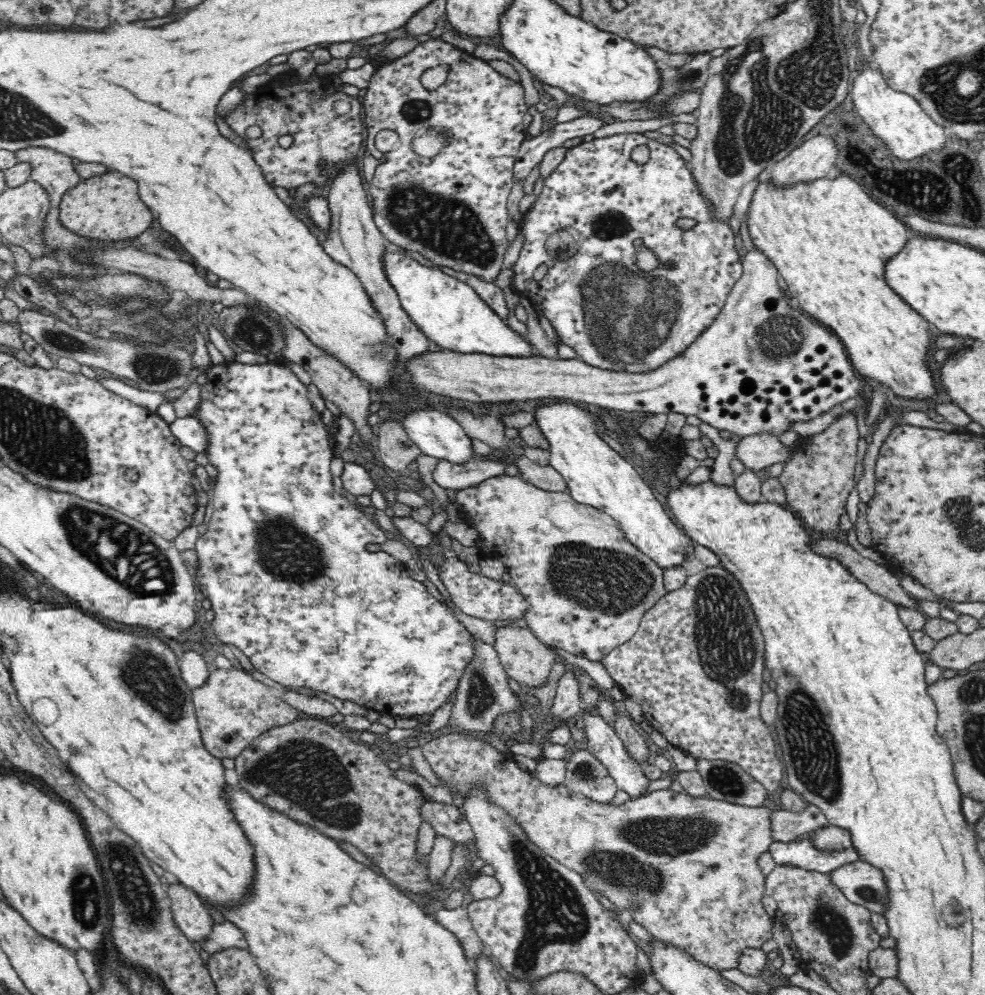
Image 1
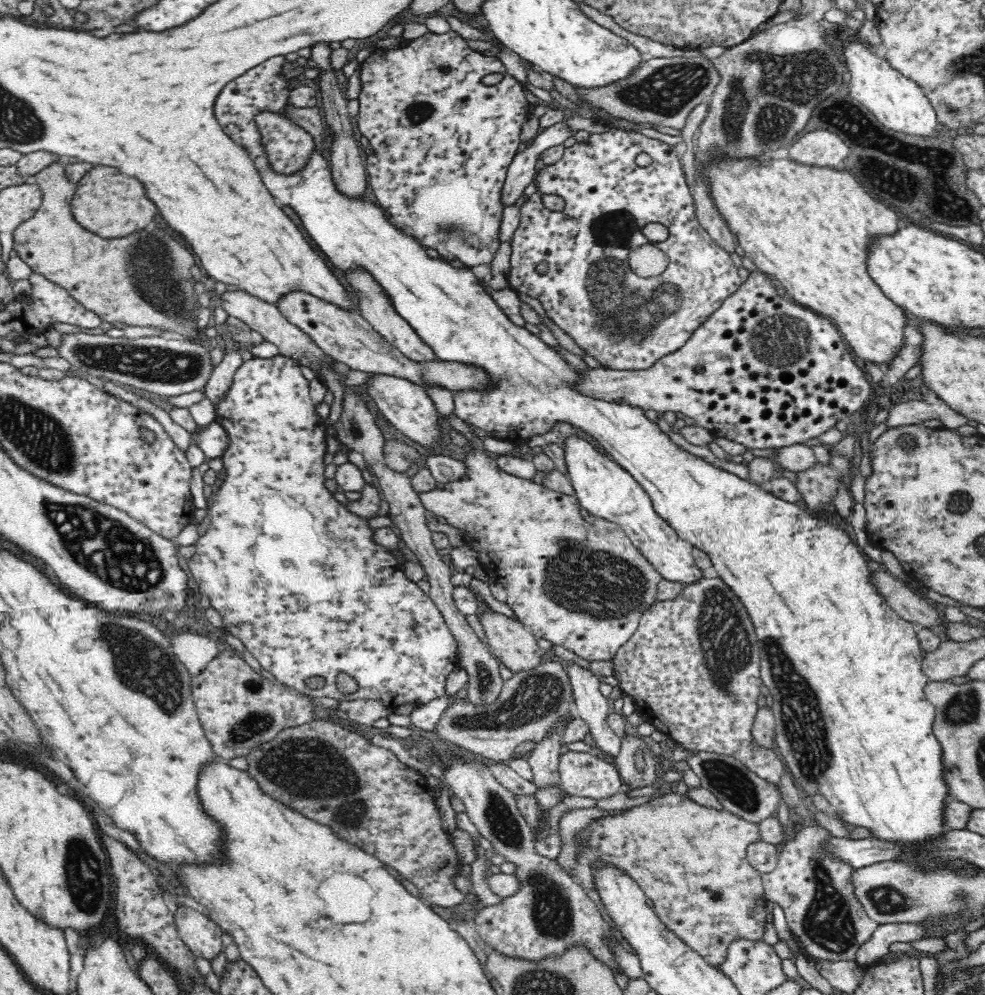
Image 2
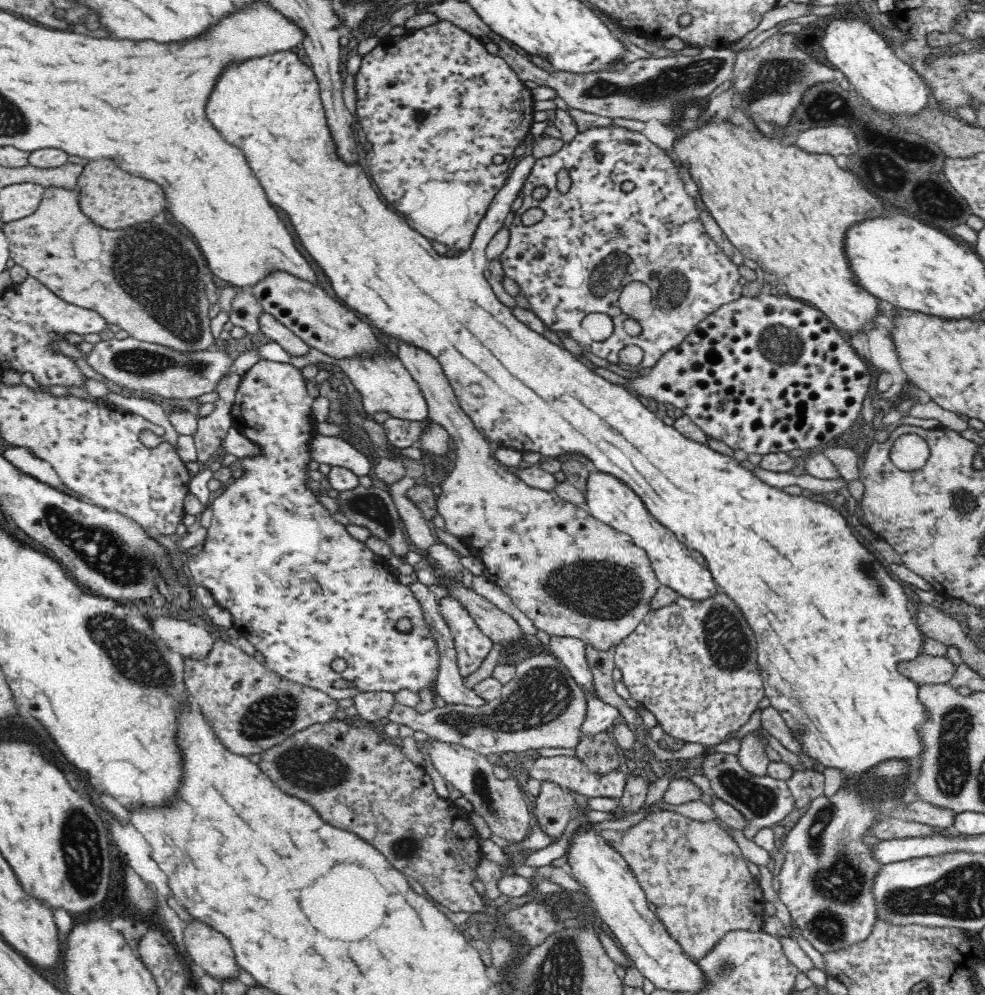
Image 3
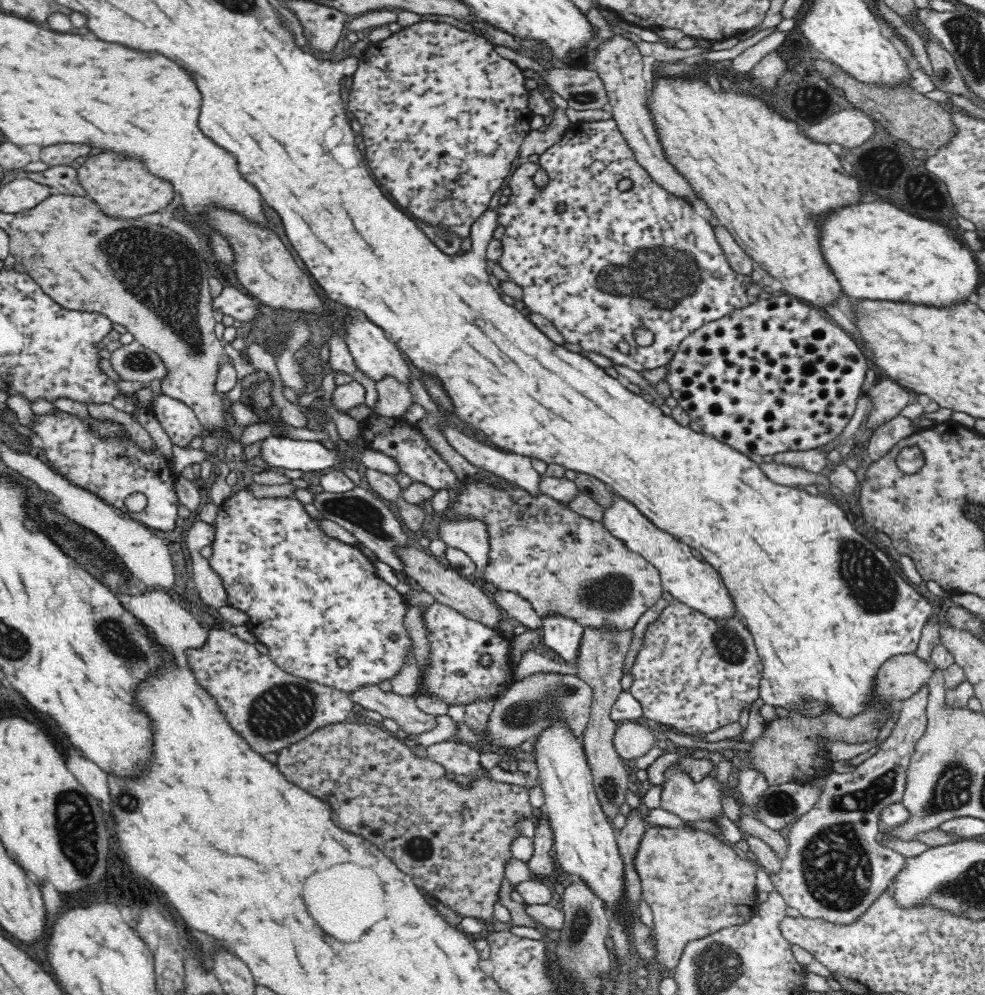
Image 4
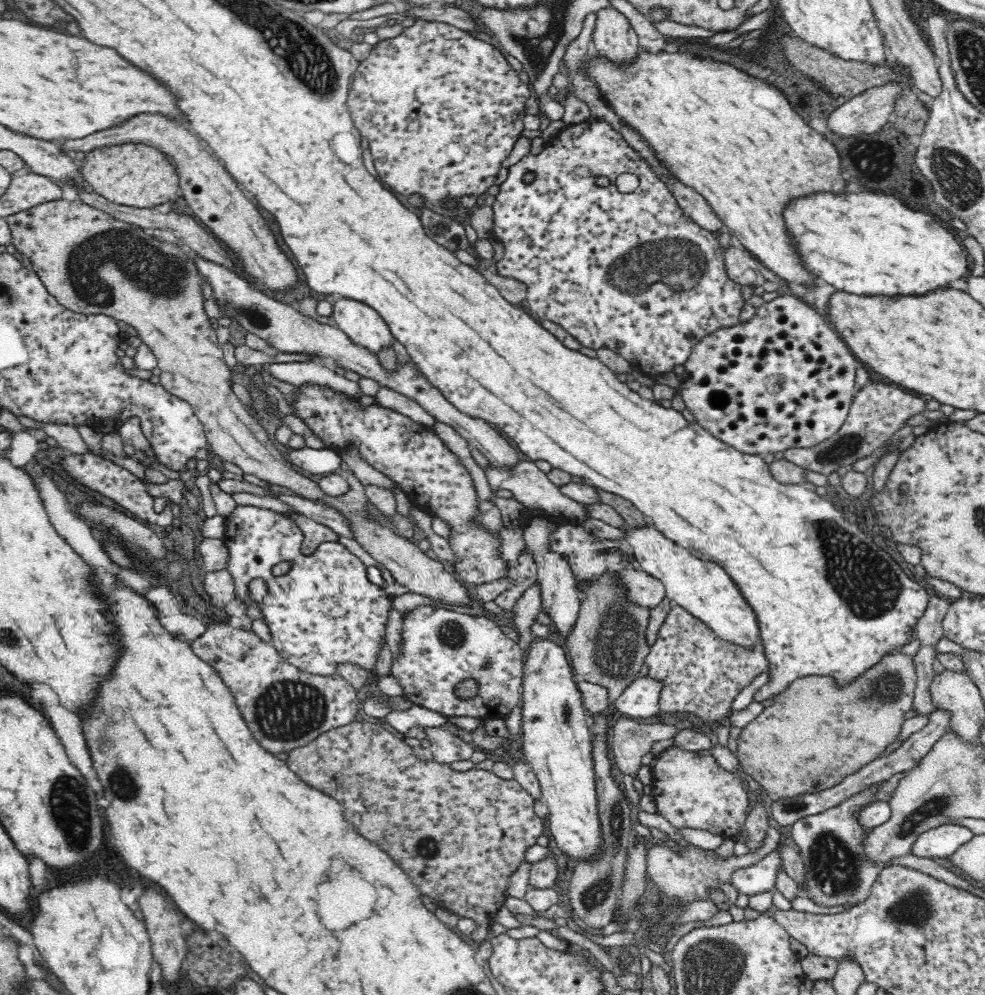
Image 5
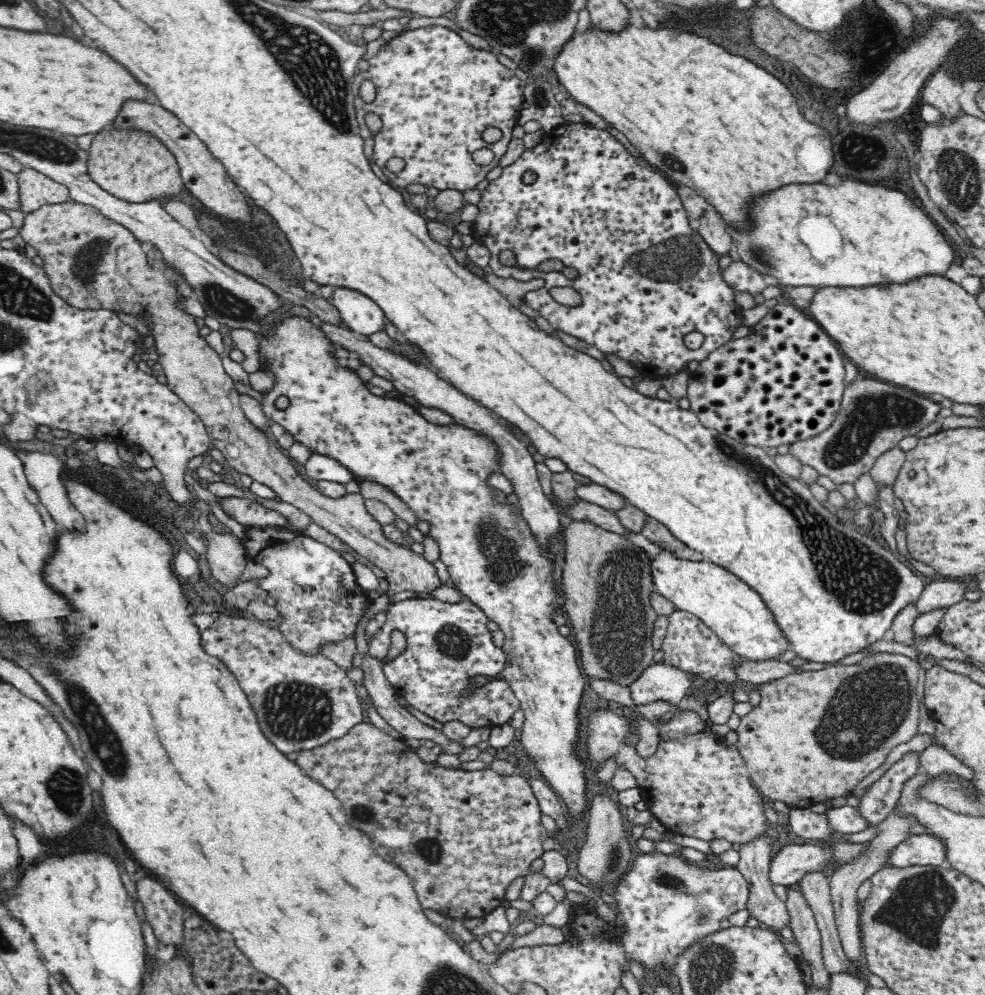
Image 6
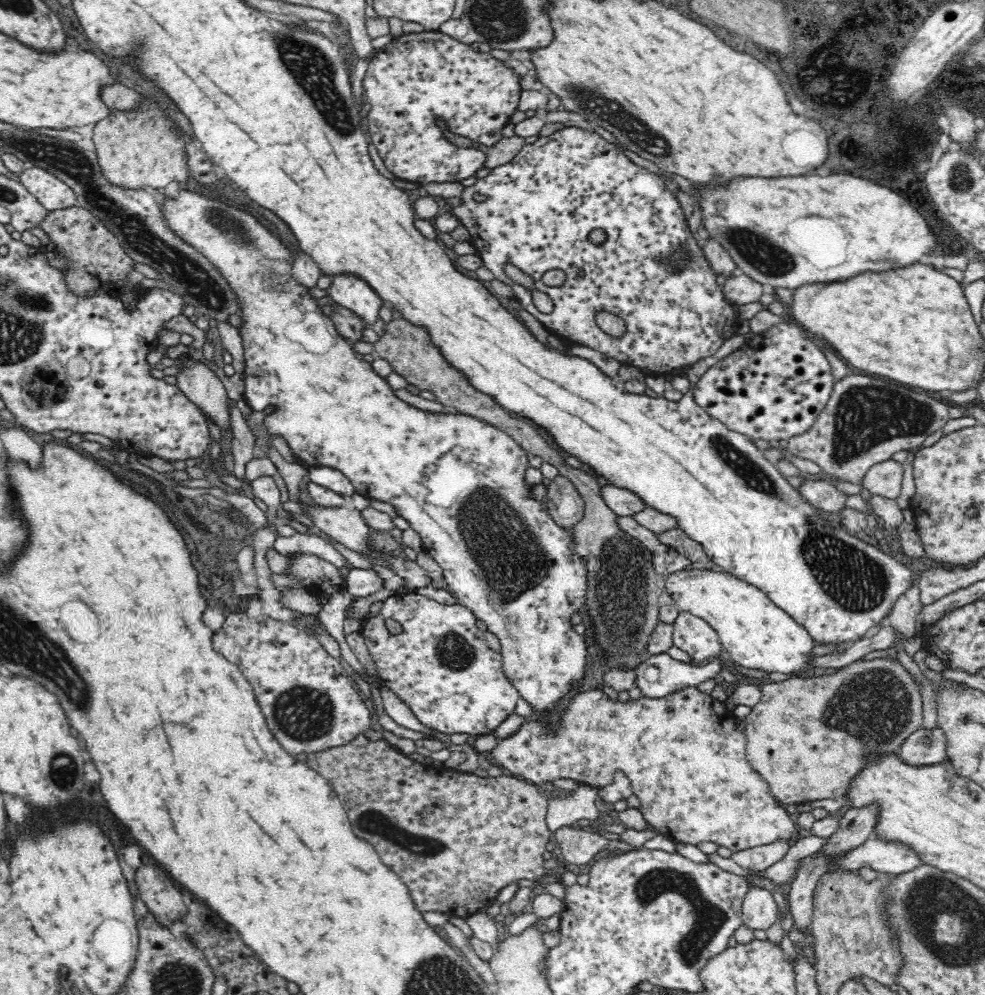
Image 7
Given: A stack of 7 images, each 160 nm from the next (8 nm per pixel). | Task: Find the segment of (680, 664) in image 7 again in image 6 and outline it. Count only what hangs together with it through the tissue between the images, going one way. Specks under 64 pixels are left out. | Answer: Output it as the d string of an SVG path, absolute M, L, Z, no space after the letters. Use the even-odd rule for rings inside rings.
M746 659L739 664L736 672L739 680L761 685L762 682L768 683L794 672L794 667L786 662L774 661L774 659L767 661L749 661ZM655 662L629 686L630 698L637 707L654 701L676 706L692 686L690 675L676 666Z

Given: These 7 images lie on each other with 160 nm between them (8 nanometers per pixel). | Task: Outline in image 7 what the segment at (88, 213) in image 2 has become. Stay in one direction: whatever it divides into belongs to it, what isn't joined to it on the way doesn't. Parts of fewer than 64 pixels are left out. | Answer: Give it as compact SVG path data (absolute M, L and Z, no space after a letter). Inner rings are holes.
M149 99L132 112L114 110L93 129L96 158L102 175L118 187L136 191L162 188L172 180L183 185L189 177L185 142L177 136L172 124L174 122L168 120L164 110Z

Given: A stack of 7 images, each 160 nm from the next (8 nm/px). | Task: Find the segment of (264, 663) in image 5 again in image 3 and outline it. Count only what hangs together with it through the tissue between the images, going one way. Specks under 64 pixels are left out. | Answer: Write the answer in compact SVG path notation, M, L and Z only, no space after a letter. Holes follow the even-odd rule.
M218 640L206 658L202 660L185 658L184 662L185 685L190 701L194 702L206 717L220 743L238 756L260 755L264 750L280 744L298 730L308 728L312 724L332 721L334 712L338 710L336 699L322 691L283 679L282 676L262 666L254 657L244 653L234 642Z

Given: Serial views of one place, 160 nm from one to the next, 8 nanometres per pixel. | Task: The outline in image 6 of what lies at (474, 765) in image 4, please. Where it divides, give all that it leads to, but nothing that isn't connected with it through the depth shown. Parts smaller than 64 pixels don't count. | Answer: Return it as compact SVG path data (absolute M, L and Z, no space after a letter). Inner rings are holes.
M367 655L363 658L361 665L364 670L363 686L367 688L369 696L371 696L373 706L377 712L384 718L392 728L396 729L399 734L403 734L407 738L424 738L426 740L434 741L434 744L438 744L441 748L441 754L456 755L457 757L462 756L465 749L468 746L464 746L461 742L450 739L442 729L436 729L430 725L422 723L418 718L413 716L411 713L408 714L406 709L394 698L396 693L393 689L392 684L386 678L386 675L382 672L382 665L380 661L376 660L371 655Z

